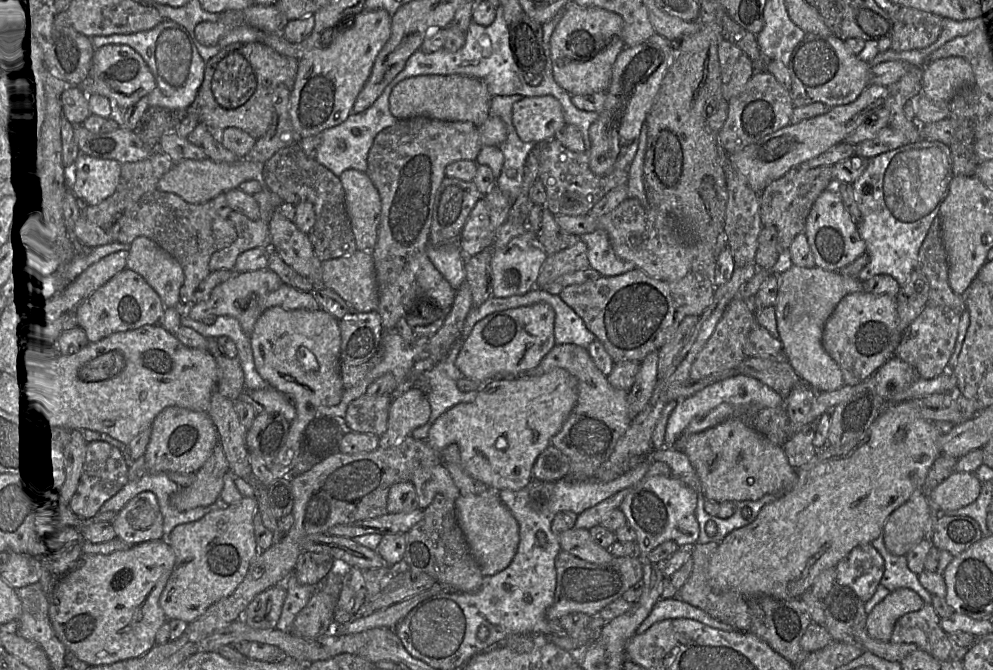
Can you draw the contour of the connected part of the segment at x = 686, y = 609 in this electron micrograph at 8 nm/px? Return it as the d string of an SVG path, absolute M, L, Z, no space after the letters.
M674 597L660 599L638 627L636 634L643 634L654 624L671 619L692 619L722 631L736 631L732 626L714 619L705 611Z

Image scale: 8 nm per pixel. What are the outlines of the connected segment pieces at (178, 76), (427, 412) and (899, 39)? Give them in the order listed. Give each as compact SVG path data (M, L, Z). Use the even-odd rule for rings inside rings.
M164 19L151 30L132 34L94 36L90 39L95 49L106 44L122 44L132 47L142 56L157 83L155 89L147 95L150 106L160 106L184 113L196 99L204 79L206 61L199 54L187 29L181 24Z
M413 387L402 395L393 398L389 411L387 431L380 436L379 448L387 449L411 436L412 432L425 425L431 416L431 405L425 391L420 387Z
M899 4L887 11L891 21L891 49L908 51L934 43L942 31L942 17Z

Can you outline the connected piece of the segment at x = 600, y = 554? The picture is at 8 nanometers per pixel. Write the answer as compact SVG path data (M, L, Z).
M572 528L558 535L561 550L591 563L607 563L613 559L609 549L595 544L589 530Z

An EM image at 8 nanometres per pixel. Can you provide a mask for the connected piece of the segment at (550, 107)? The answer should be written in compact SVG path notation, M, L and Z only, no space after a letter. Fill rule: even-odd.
M552 95L524 97L513 105L512 122L523 142L553 139L566 125L561 103Z

